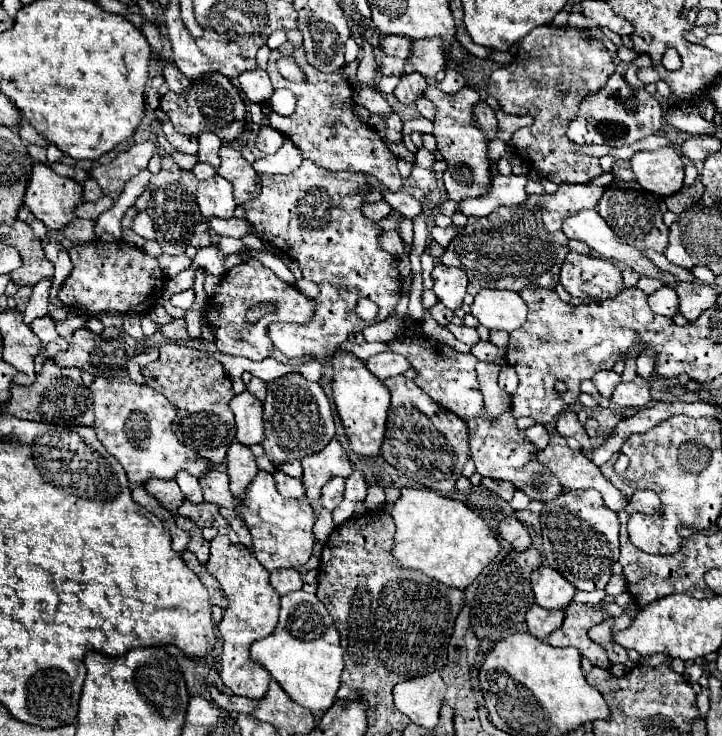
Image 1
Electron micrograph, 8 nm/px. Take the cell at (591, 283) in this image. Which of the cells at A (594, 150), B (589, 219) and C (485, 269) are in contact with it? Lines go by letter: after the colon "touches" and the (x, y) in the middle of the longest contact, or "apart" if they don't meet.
A: apart
B: touches (603, 257)
C: touches (561, 265)

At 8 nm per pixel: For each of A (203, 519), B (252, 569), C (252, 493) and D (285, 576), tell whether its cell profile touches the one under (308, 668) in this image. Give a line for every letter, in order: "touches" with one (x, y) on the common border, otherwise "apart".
A: apart
B: touches (265, 637)
C: apart
D: touches (290, 591)

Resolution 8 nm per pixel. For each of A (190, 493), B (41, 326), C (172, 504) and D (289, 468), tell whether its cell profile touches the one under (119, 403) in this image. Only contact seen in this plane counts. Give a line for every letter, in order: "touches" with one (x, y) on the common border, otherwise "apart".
A: touches (187, 472)
B: apart
C: touches (160, 479)
D: apart

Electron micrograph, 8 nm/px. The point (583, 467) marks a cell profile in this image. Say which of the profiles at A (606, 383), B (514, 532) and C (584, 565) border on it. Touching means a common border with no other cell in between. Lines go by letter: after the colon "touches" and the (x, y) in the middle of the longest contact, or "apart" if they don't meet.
A: apart
B: apart
C: touches (599, 494)

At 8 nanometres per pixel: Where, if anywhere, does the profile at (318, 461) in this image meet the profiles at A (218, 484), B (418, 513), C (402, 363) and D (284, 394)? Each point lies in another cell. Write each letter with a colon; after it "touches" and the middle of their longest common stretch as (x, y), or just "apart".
A: apart
B: apart
C: apart
D: touches (318, 451)

